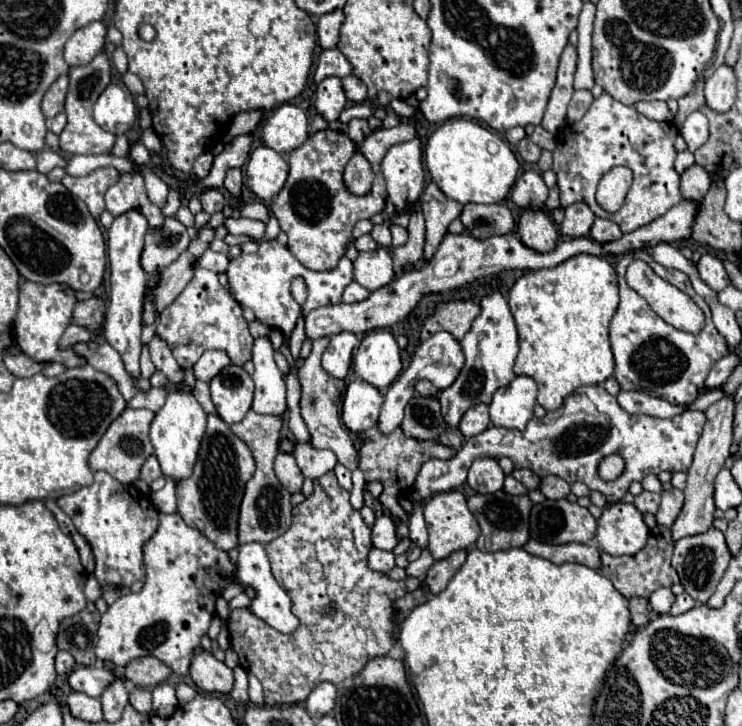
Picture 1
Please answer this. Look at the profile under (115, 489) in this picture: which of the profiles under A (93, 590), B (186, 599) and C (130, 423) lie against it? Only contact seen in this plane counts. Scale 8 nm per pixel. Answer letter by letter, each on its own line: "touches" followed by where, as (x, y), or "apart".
A: touches (97, 580)
B: touches (146, 544)
C: touches (113, 477)

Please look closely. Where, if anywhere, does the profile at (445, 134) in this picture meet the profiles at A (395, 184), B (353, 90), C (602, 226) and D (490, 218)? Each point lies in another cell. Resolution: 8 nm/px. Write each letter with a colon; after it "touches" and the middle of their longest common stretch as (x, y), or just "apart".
A: touches (422, 158)
B: apart
C: apart
D: touches (484, 203)

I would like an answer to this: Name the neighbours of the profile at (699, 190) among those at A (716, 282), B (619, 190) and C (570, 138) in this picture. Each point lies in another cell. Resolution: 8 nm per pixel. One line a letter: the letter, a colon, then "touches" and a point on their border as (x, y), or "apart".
A: apart
B: apart
C: touches (679, 187)

